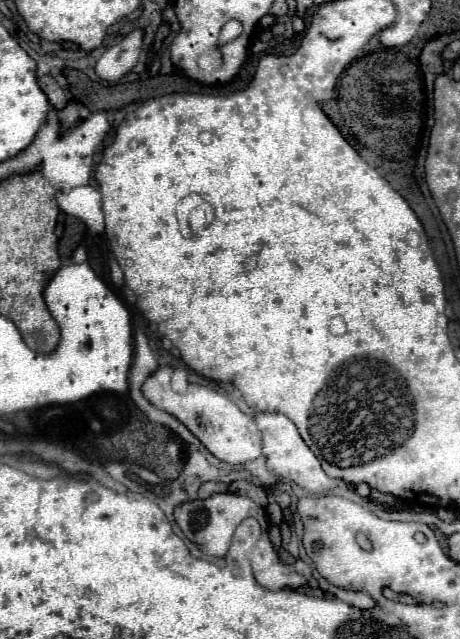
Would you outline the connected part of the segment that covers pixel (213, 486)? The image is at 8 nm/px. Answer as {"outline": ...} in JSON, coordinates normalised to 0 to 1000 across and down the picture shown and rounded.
{"outline":[[[448,754],[448,757],[435,761],[430,776],[435,776],[435,779],[452,779],[452,776],[461,776],[461,773],[470,773],[470,770],[491,770],[491,767],[496,767],[496,761],[491,761],[487,754]]]}

